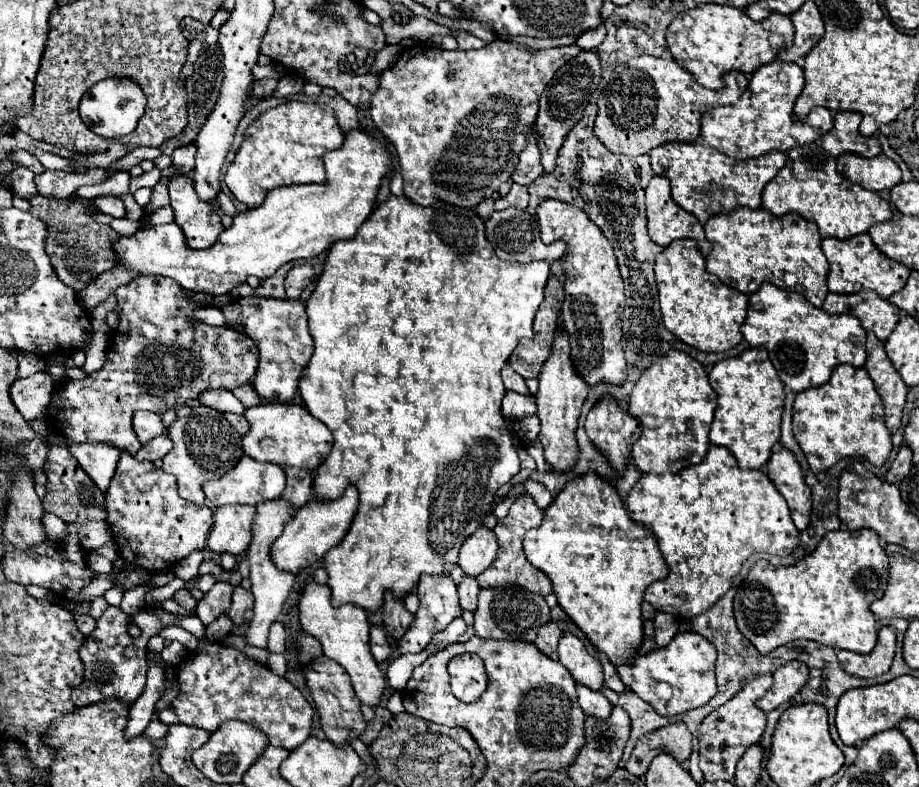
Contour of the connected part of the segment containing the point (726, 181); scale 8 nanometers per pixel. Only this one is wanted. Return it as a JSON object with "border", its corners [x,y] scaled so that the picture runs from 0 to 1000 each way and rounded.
{"border":[[[763,174],[754,182],[730,179],[717,184],[706,194],[708,212],[713,222],[721,222],[730,230],[730,248],[739,263],[754,271],[763,286],[769,283],[774,273],[793,271],[800,263],[828,263],[828,245],[832,235],[845,222],[845,217],[854,210],[856,197],[850,192],[837,192],[822,202],[800,205],[789,194],[767,184]]]}

